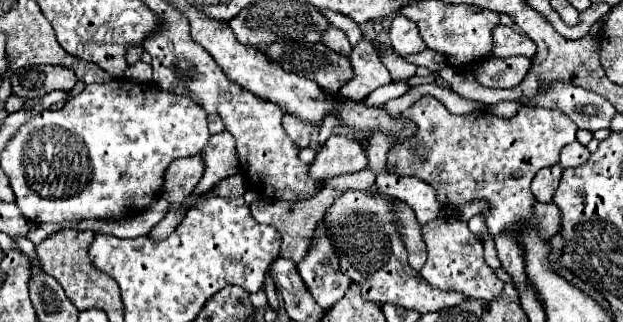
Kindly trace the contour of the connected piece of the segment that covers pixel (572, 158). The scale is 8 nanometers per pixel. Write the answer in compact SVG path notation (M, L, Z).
M575 140L575 142L571 142L571 144L567 144L567 146L563 148L559 164L561 164L563 168L571 168L571 166L579 166L579 164L587 162L589 154L591 154L591 152L587 150L587 146L583 146L583 144L579 144L579 142Z

